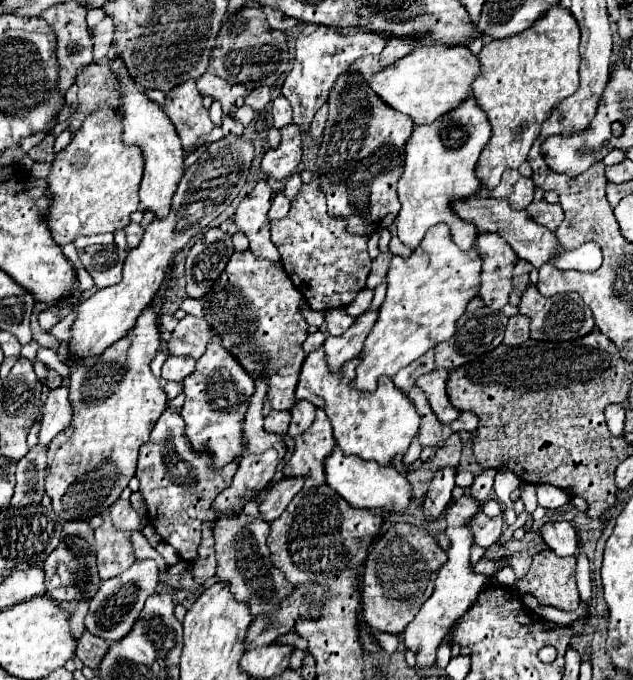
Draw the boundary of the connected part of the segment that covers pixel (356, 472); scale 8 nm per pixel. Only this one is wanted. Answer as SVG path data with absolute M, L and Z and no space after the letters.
M337 446L325 460L325 476L327 476L327 484L339 496L343 496L349 504L361 510L405 514L413 498L411 482L403 474L399 474L393 466L377 466L377 462L367 462L357 456L345 456Z

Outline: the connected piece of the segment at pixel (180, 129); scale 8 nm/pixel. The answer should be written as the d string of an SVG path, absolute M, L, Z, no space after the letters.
M187 80L185 84L169 92L167 106L163 110L173 122L187 154L197 148L197 140L205 140L213 130L213 122L209 118L209 112L201 104L195 80Z

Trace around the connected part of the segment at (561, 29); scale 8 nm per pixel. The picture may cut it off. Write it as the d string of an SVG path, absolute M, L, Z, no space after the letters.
M559 4L543 12L541 18L537 18L533 26L527 28L525 32L515 34L511 38L503 38L503 40L491 40L483 46L483 50L479 52L483 74L473 82L473 98L477 100L477 106L483 108L493 128L491 140L483 148L479 164L477 164L477 176L481 178L483 186L487 188L497 186L503 170L519 168L527 160L531 144L539 136L541 124L545 122L545 118L563 98L571 96L579 88L581 58L579 58L577 48L579 48L579 24L575 16L567 8L561 8Z

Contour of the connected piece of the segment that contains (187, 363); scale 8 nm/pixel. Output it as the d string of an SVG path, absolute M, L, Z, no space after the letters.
M169 354L163 364L163 378L173 382L183 382L185 376L189 376L195 370L195 360L191 356L173 356Z

